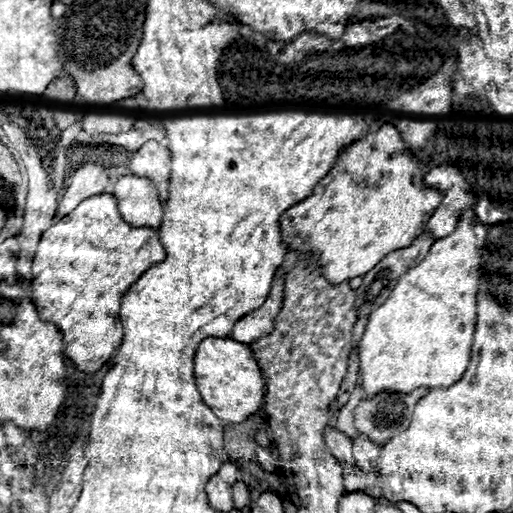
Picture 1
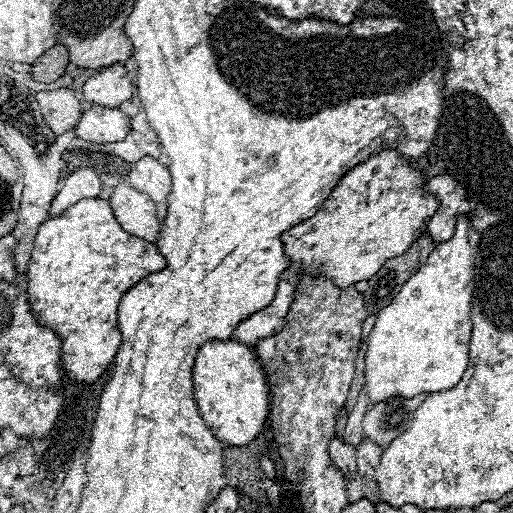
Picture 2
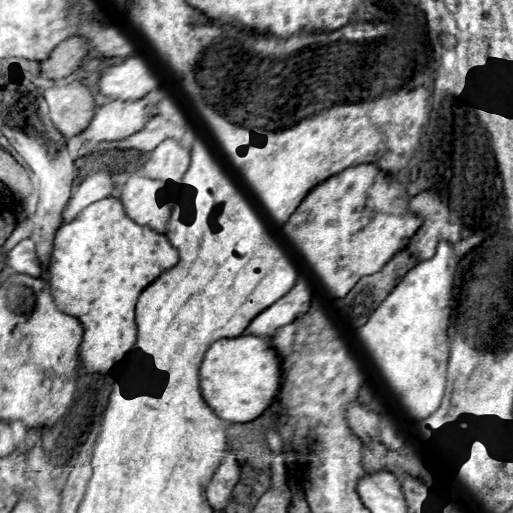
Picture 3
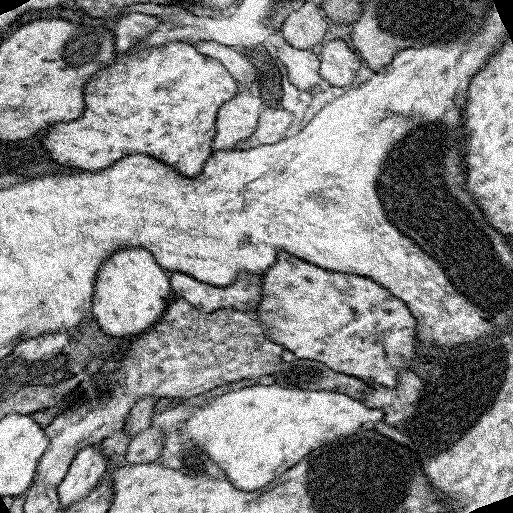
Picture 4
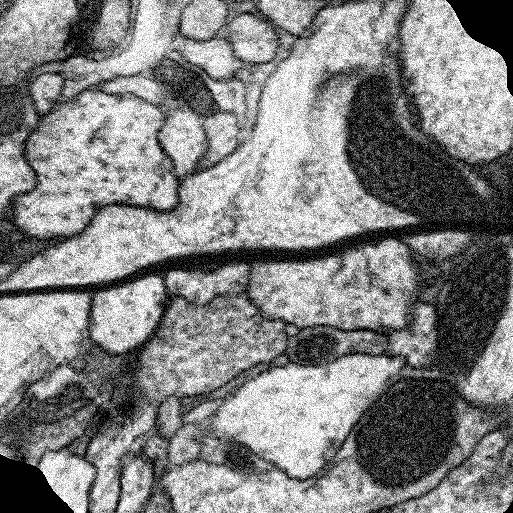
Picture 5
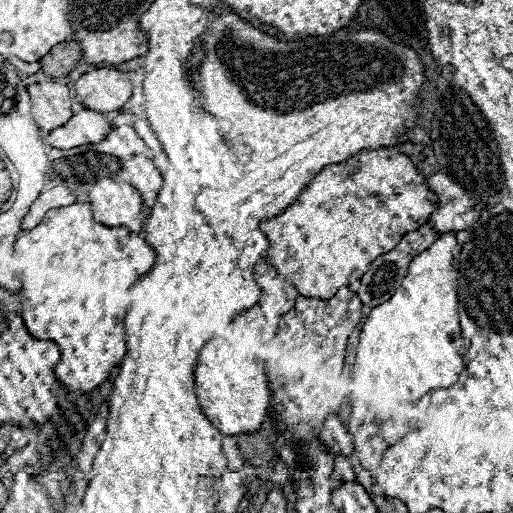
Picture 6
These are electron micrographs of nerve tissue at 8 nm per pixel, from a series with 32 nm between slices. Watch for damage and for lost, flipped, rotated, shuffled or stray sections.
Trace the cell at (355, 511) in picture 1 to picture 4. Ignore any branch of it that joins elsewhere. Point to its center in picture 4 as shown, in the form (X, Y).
(88, 464)

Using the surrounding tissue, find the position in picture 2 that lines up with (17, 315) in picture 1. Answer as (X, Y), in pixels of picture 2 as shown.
(15, 319)

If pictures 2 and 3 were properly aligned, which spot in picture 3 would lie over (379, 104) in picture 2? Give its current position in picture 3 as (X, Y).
(364, 112)

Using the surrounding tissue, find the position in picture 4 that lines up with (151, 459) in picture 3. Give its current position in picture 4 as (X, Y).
(17, 260)

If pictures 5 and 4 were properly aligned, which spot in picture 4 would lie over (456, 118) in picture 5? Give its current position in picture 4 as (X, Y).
(501, 190)

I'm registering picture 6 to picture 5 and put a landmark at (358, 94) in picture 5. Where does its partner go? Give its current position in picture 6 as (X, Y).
(219, 56)

